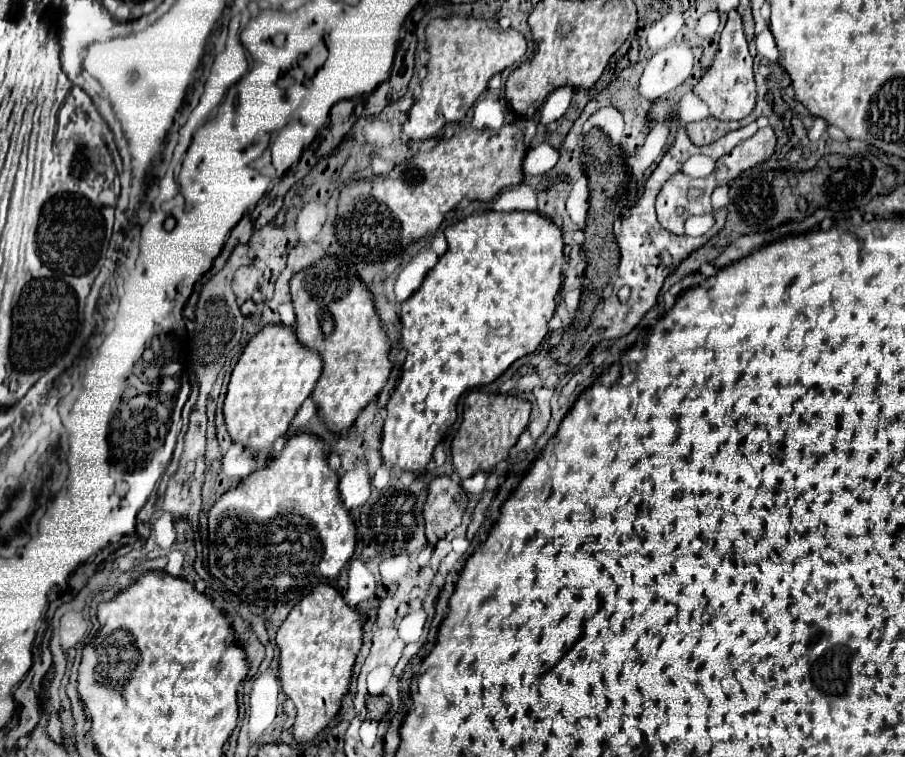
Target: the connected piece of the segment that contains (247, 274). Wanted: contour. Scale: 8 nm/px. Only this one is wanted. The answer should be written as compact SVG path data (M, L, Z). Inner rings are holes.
M247 265L247 267L241 267L235 277L233 277L233 291L237 295L239 301L247 301L251 299L253 291L257 289L259 285L259 277L261 277L261 269L257 269L255 265Z

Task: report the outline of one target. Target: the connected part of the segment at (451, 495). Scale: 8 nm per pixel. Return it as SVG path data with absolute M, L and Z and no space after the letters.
M435 477L427 485L427 499L423 505L425 537L429 545L435 545L449 531L453 531L465 513L469 497L461 485L453 483L449 477Z

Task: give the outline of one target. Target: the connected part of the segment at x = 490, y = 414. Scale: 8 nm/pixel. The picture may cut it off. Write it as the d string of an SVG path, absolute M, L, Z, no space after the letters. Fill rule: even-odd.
M471 391L465 397L463 405L463 421L451 443L453 467L461 479L467 479L479 471L493 471L495 465L507 459L511 447L517 443L519 435L525 431L529 423L531 405L521 397L501 395L501 393L483 393Z

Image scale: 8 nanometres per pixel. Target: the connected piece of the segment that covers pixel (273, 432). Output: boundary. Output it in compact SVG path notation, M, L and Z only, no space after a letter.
M281 323L265 325L247 343L229 381L223 413L231 439L255 453L269 453L275 439L289 429L301 403L311 395L321 369L321 355L301 345L293 327Z

